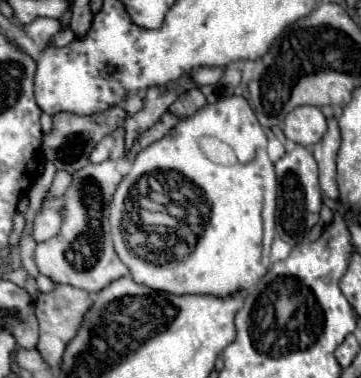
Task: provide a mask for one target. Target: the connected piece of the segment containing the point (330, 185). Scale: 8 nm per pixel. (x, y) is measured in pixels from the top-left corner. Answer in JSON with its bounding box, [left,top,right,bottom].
[312,118,340,202]

